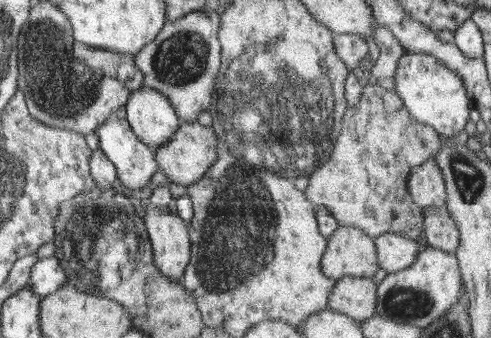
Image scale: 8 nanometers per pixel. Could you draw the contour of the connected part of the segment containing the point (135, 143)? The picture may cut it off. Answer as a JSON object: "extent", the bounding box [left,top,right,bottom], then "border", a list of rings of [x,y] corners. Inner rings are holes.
{"extent":[95,115,159,190],"border":[[[116,115],[107,118],[107,121],[103,122],[103,125],[99,126],[95,133],[99,138],[99,146],[115,164],[118,178],[122,181],[122,184],[133,190],[147,188],[147,184],[151,182],[151,178],[159,170],[159,162],[156,159],[158,148],[145,144],[135,134],[128,119],[119,119]]]}

